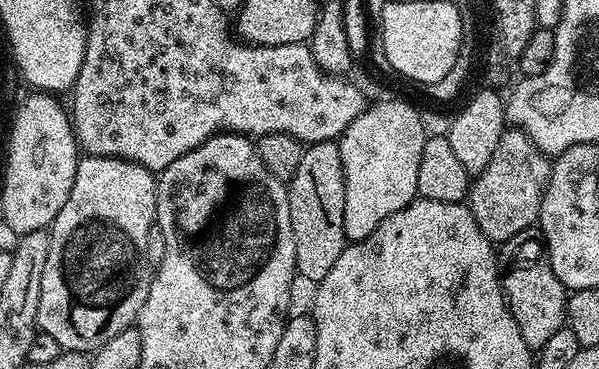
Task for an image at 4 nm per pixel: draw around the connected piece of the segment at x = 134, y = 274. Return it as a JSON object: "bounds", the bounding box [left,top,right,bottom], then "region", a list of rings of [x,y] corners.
{"bounds":[37,155,156,353],"region":[[[104,155],[80,158],[69,201],[61,205],[61,213],[51,223],[49,261],[41,276],[41,301],[37,305],[37,327],[57,340],[64,351],[94,353],[105,341],[117,337],[139,318],[141,305],[149,297],[153,268],[147,261],[149,229],[156,226],[156,176],[149,169],[128,159]]]}

